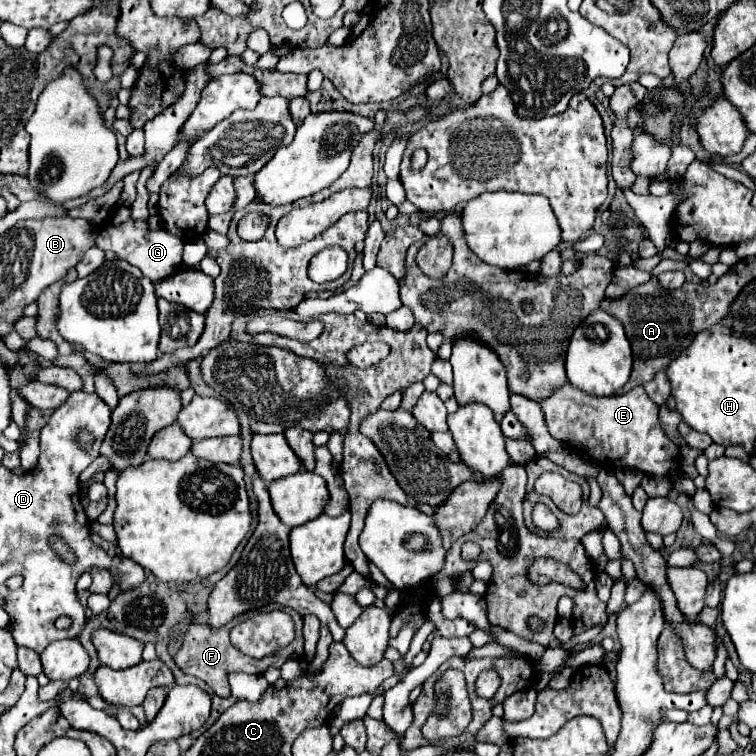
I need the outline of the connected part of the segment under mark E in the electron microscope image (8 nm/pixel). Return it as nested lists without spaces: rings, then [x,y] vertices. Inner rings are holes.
[[[565,383],[549,397],[539,401],[545,425],[553,439],[583,451],[605,469],[631,467],[647,475],[671,475],[679,467],[679,447],[667,439],[657,421],[659,407],[647,397],[645,389],[633,387],[625,395],[597,397],[577,391]]]

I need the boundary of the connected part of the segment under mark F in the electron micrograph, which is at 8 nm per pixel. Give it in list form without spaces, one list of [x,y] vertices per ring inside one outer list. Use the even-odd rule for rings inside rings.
[[[289,609],[289,613],[291,613],[291,617],[293,617],[293,621],[295,621],[297,637],[295,637],[295,641],[291,643],[291,647],[285,647],[285,649],[279,651],[279,653],[267,655],[267,657],[263,657],[263,659],[251,659],[251,657],[243,655],[241,651],[233,649],[233,645],[231,645],[231,641],[229,641],[229,631],[231,631],[231,625],[233,625],[233,623],[239,623],[239,617],[233,619],[229,625],[225,625],[225,627],[221,627],[221,629],[213,629],[213,627],[209,627],[209,625],[205,625],[205,623],[193,621],[193,623],[189,625],[187,633],[185,633],[183,647],[181,647],[179,653],[175,655],[175,663],[177,663],[177,667],[179,667],[183,673],[193,675],[193,677],[205,681],[205,683],[215,691],[215,695],[219,695],[219,697],[229,697],[229,693],[231,693],[231,691],[229,691],[229,681],[227,681],[229,673],[235,673],[235,671],[237,671],[237,673],[255,673],[255,675],[261,675],[267,667],[281,667],[281,665],[283,665],[287,659],[291,659],[291,657],[293,657],[293,659],[301,659],[301,655],[303,655],[303,635],[301,635],[303,617],[301,617],[297,611],[293,611],[293,609]]]

